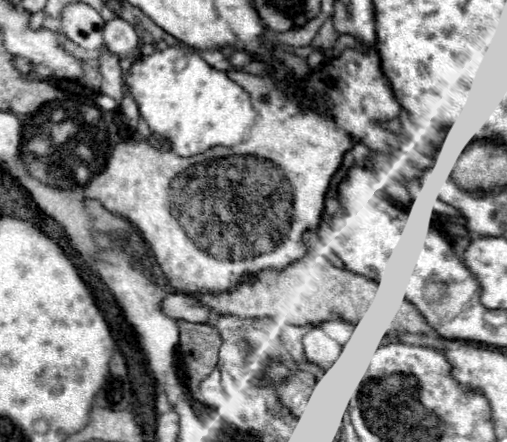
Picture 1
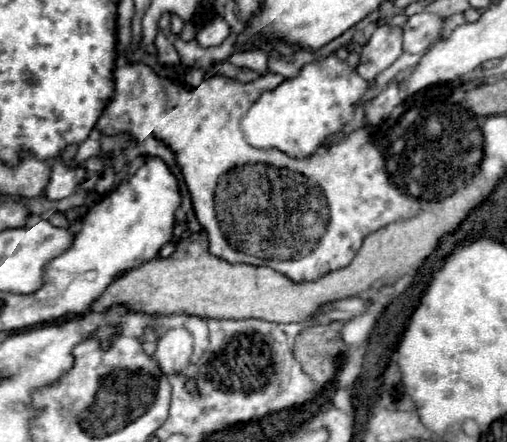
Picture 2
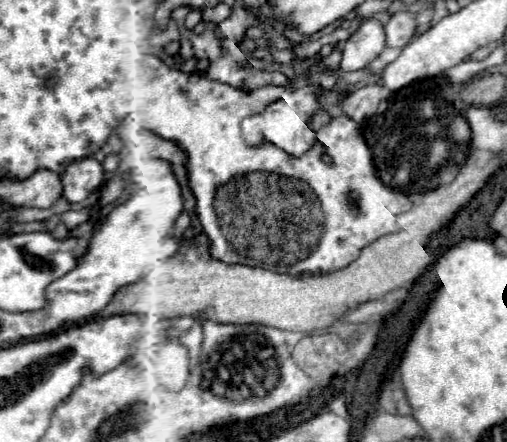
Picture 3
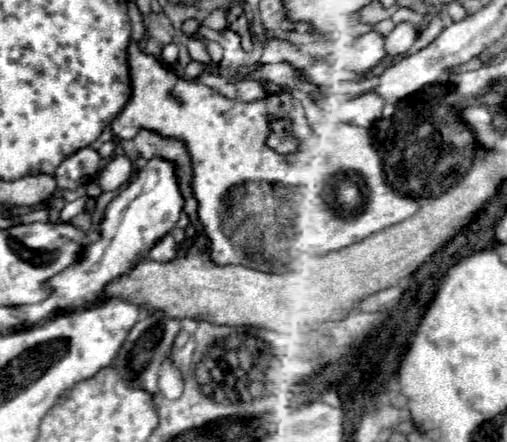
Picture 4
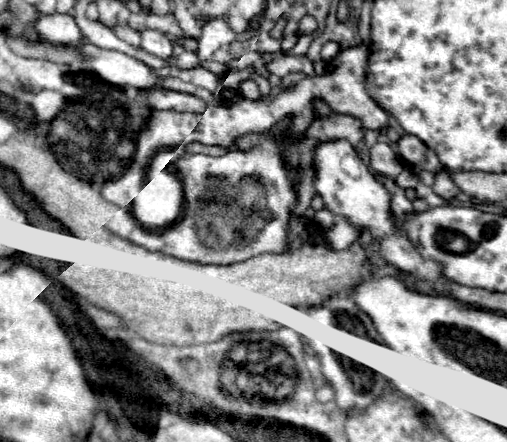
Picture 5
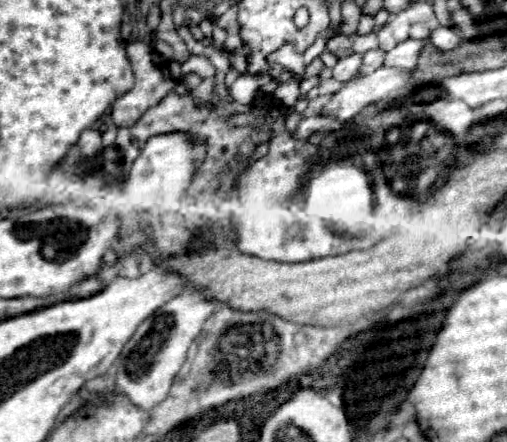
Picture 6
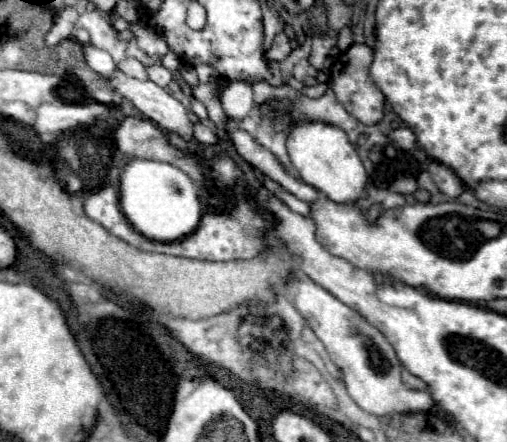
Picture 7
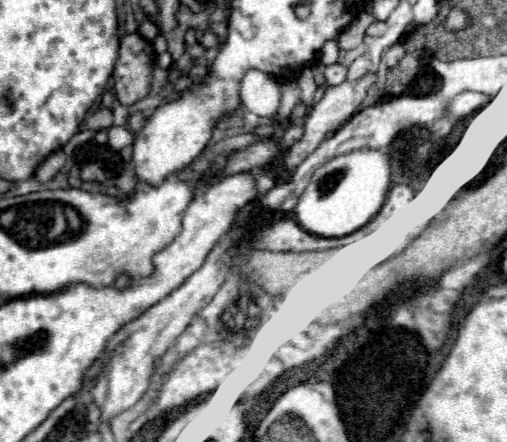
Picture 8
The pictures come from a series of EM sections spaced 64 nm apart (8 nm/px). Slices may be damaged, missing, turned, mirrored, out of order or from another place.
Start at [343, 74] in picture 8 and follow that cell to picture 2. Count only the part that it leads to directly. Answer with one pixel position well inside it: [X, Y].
[383, 48]

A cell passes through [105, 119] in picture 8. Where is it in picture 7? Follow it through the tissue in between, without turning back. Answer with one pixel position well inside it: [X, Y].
[404, 138]

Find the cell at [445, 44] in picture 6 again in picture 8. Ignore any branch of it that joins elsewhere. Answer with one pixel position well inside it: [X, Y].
[426, 9]

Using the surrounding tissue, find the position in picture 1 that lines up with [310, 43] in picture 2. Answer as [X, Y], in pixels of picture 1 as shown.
[194, 37]

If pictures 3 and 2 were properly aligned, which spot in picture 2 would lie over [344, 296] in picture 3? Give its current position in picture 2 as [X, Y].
[346, 289]

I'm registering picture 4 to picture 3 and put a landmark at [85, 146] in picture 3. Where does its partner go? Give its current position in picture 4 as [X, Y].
[78, 141]

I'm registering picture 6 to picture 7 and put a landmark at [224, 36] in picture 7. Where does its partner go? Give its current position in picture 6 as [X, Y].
[274, 35]

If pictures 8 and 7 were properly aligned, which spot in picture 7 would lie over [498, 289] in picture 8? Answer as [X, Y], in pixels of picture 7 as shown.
[18, 280]

